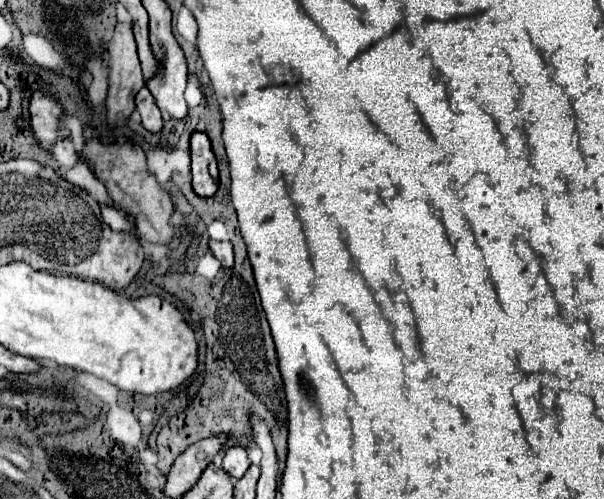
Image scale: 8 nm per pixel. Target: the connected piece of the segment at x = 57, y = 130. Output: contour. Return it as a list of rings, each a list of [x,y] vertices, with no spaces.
[[[35,92],[29,104],[31,110],[31,130],[45,150],[51,150],[57,140],[63,138],[61,132],[61,104],[45,92]]]

